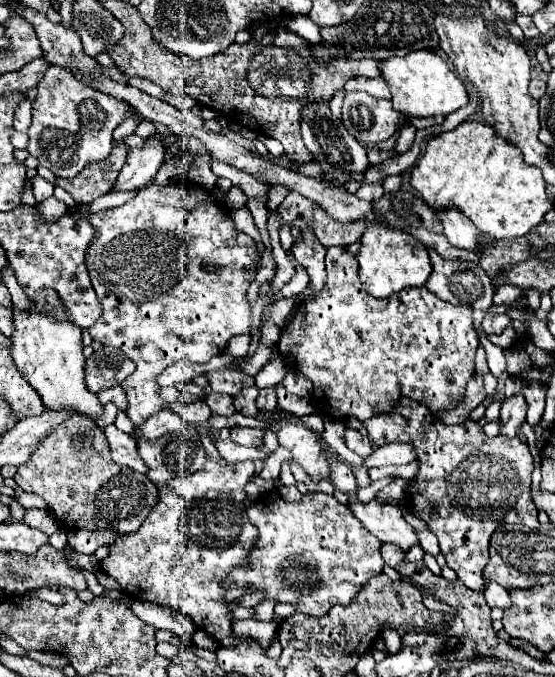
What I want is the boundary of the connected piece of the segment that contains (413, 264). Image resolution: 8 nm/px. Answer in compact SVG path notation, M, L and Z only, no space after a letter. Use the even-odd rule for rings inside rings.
M368 227L366 233L360 239L362 247L358 257L360 263L360 279L364 283L364 289L378 299L386 299L406 287L422 287L430 273L432 273L432 265L430 265L430 257L426 247L414 239L410 233L392 229L392 227Z

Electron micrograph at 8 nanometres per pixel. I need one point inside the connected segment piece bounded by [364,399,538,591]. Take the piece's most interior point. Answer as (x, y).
(474, 483)

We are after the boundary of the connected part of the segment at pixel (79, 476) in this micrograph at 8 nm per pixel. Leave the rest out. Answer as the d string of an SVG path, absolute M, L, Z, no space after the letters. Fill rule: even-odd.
M76 413L50 431L32 457L18 467L14 481L22 491L42 497L66 531L110 527L118 533L134 533L158 501L158 487L146 475L114 463L102 429ZM74 437L80 439L80 445L74 443Z

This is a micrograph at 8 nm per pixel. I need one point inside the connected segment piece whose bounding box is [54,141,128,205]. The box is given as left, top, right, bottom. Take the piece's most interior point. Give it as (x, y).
(98, 179)

